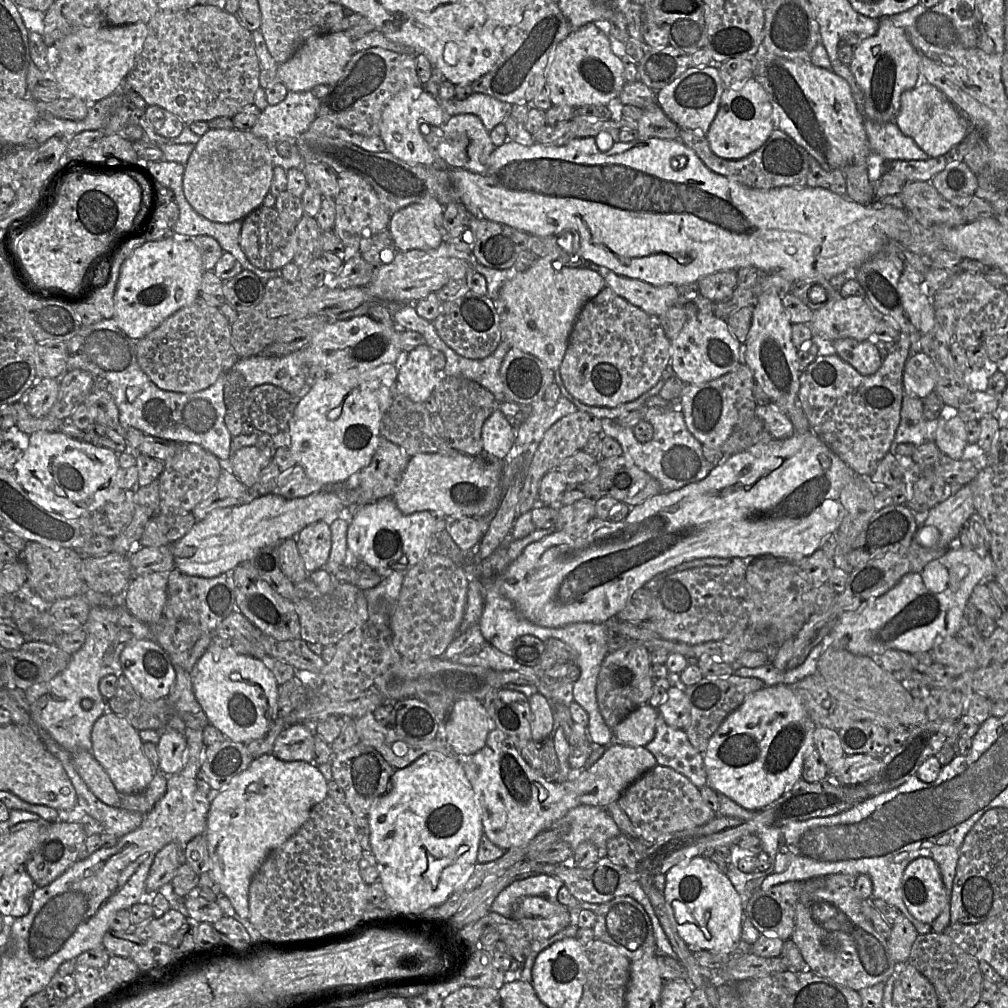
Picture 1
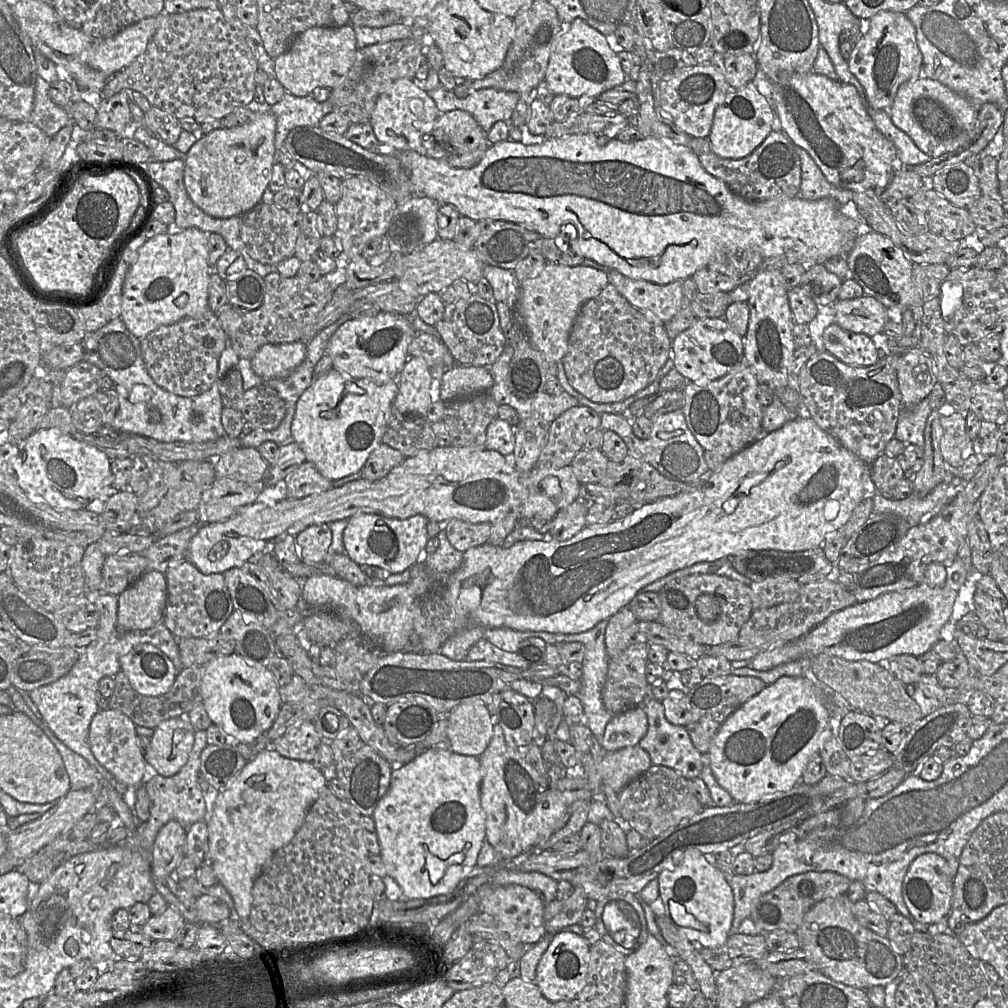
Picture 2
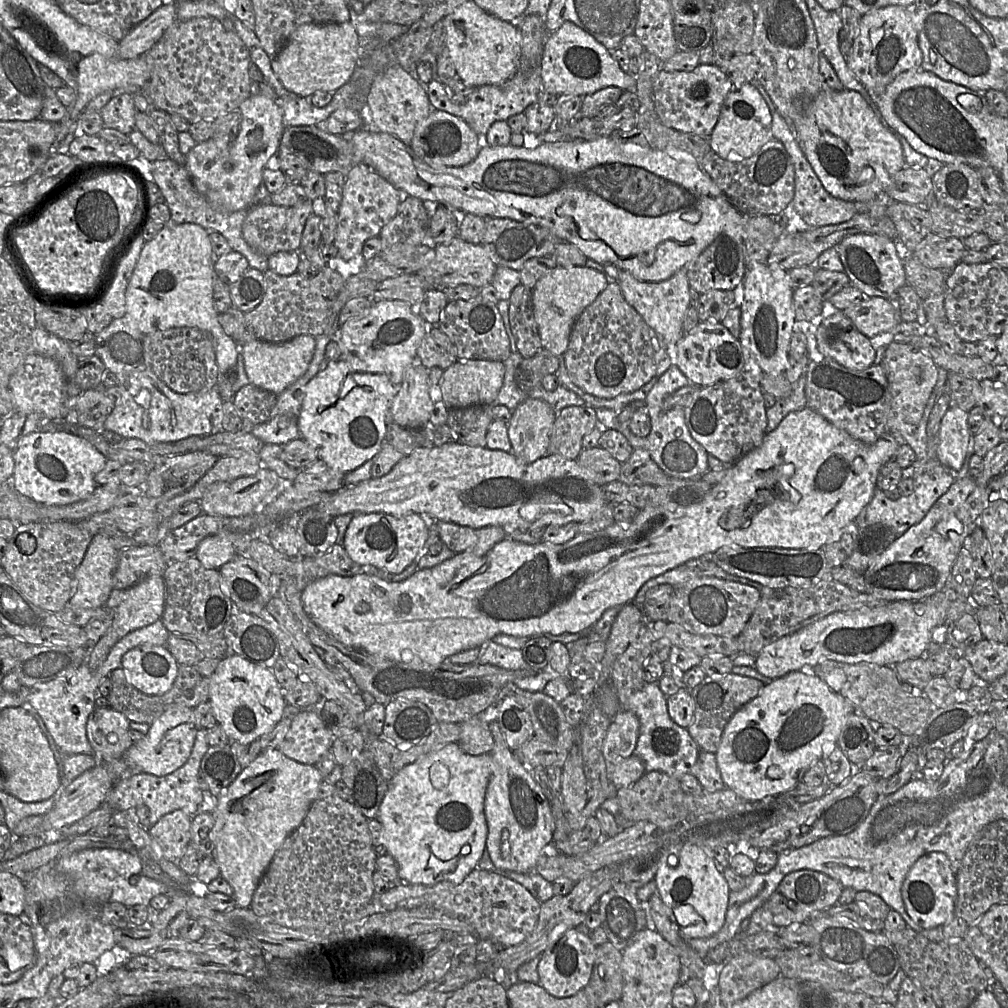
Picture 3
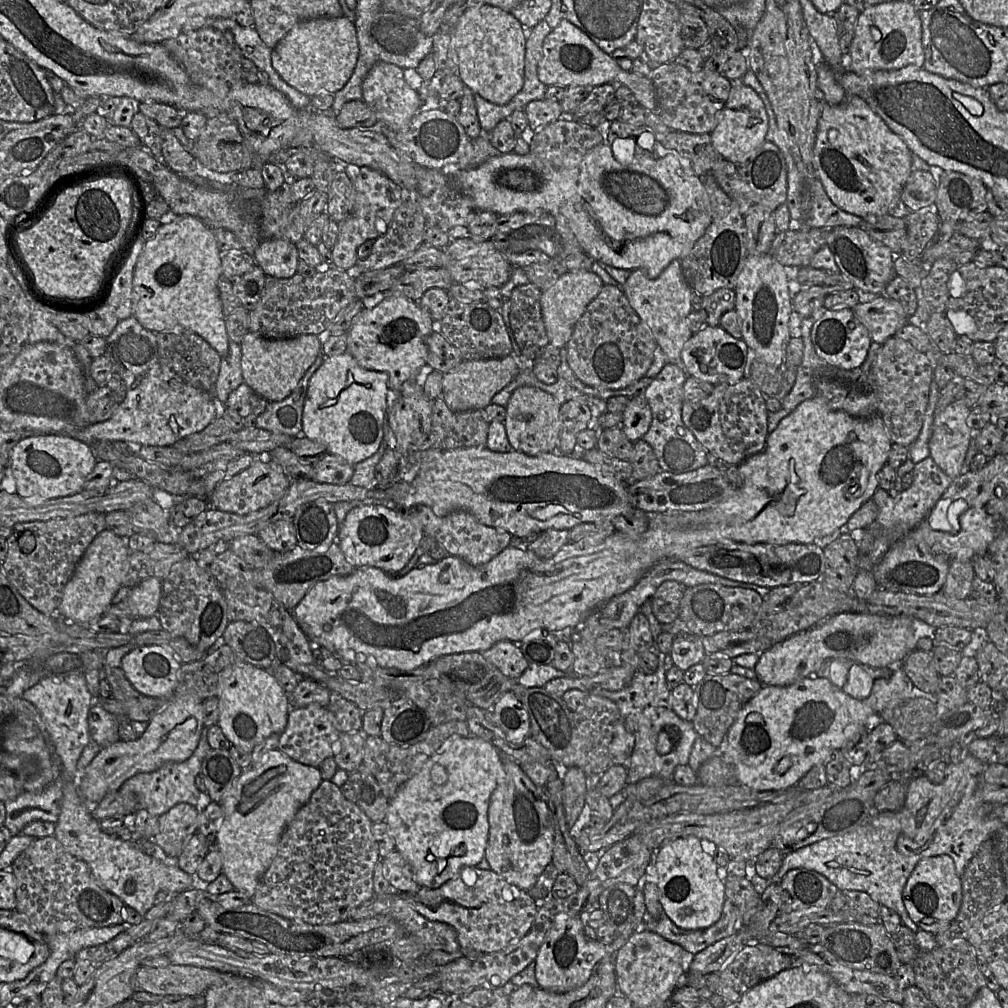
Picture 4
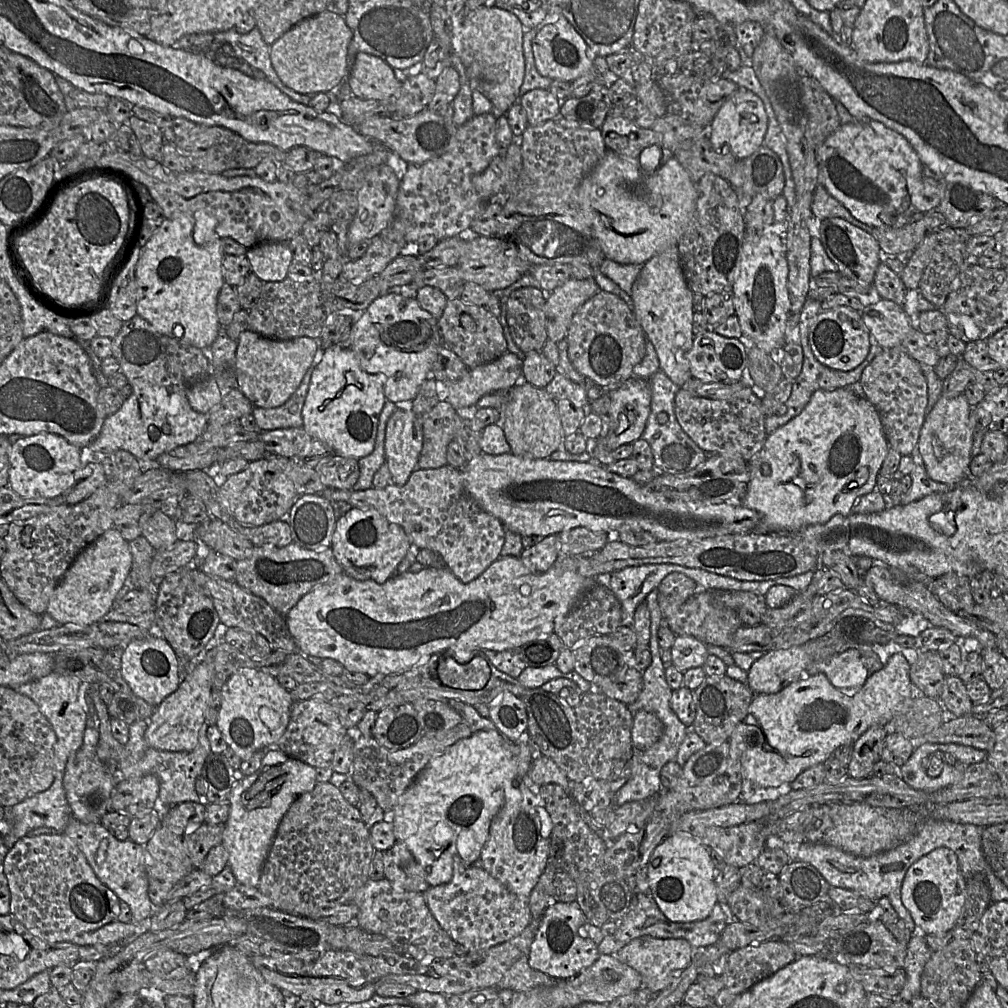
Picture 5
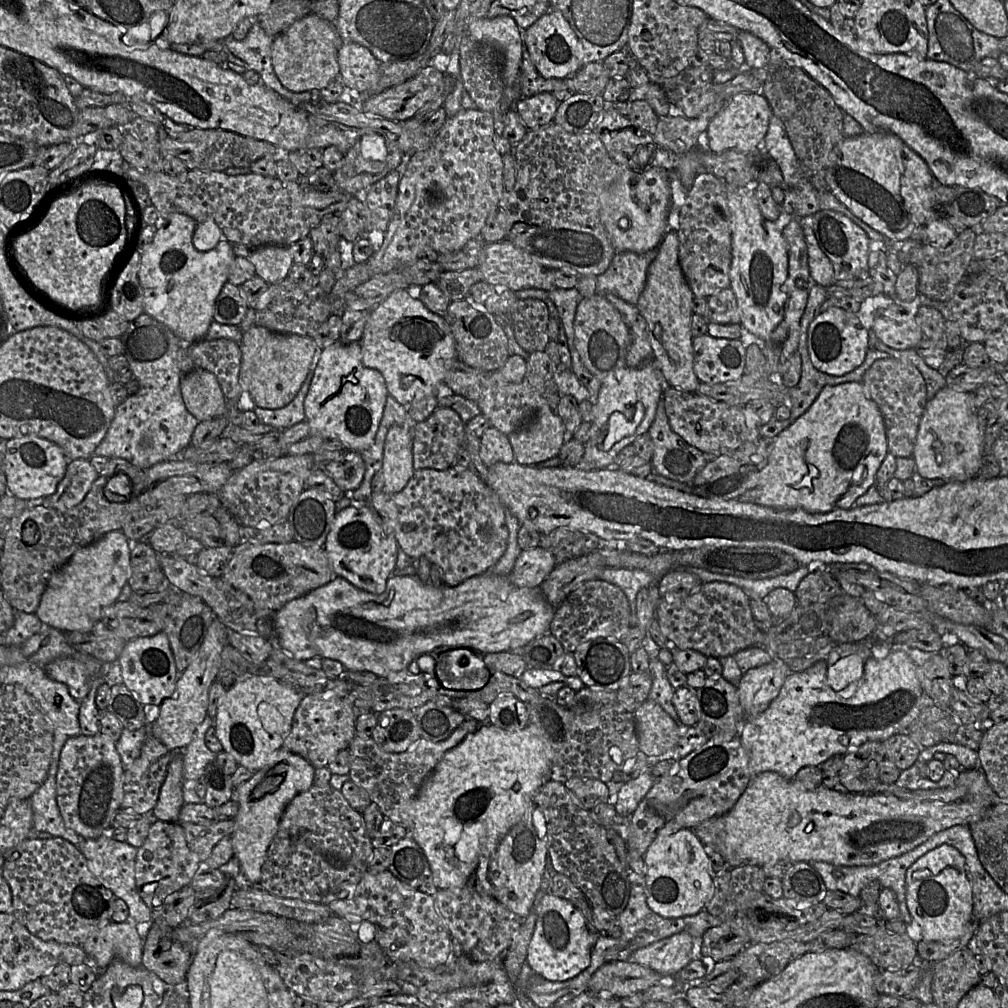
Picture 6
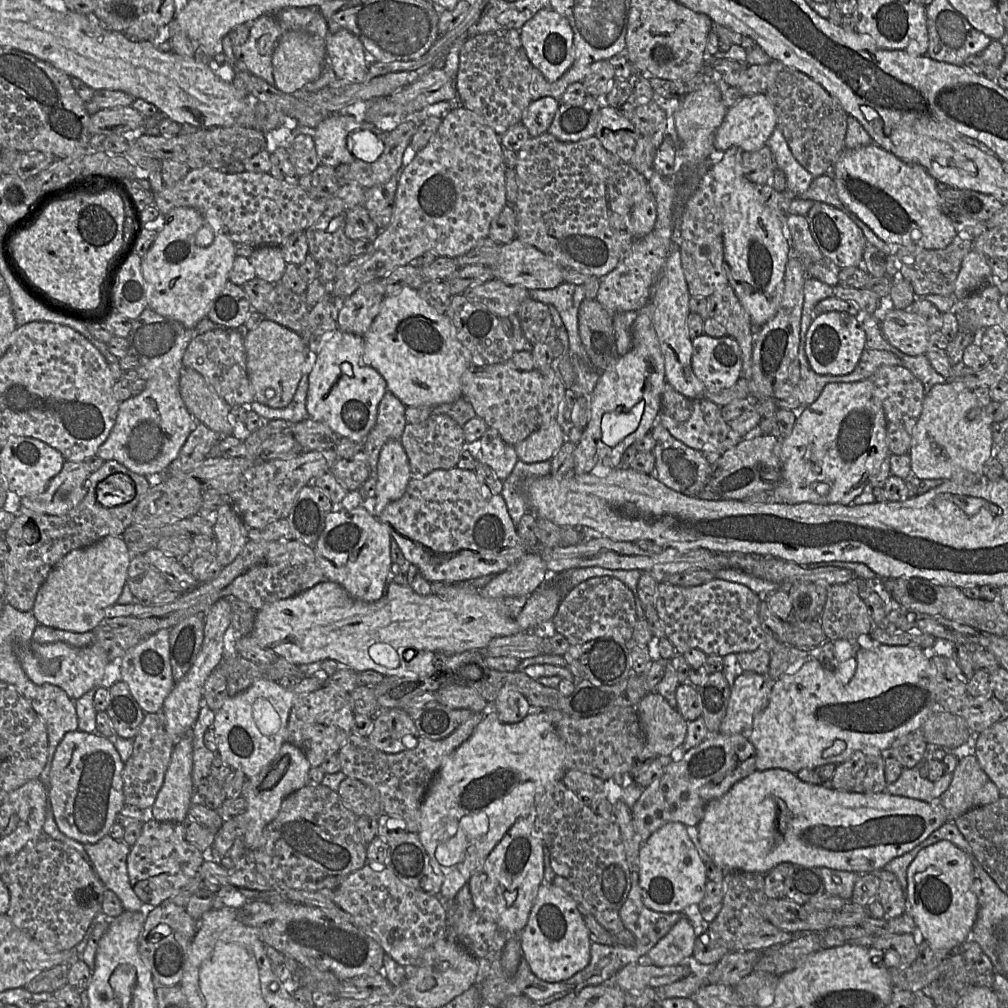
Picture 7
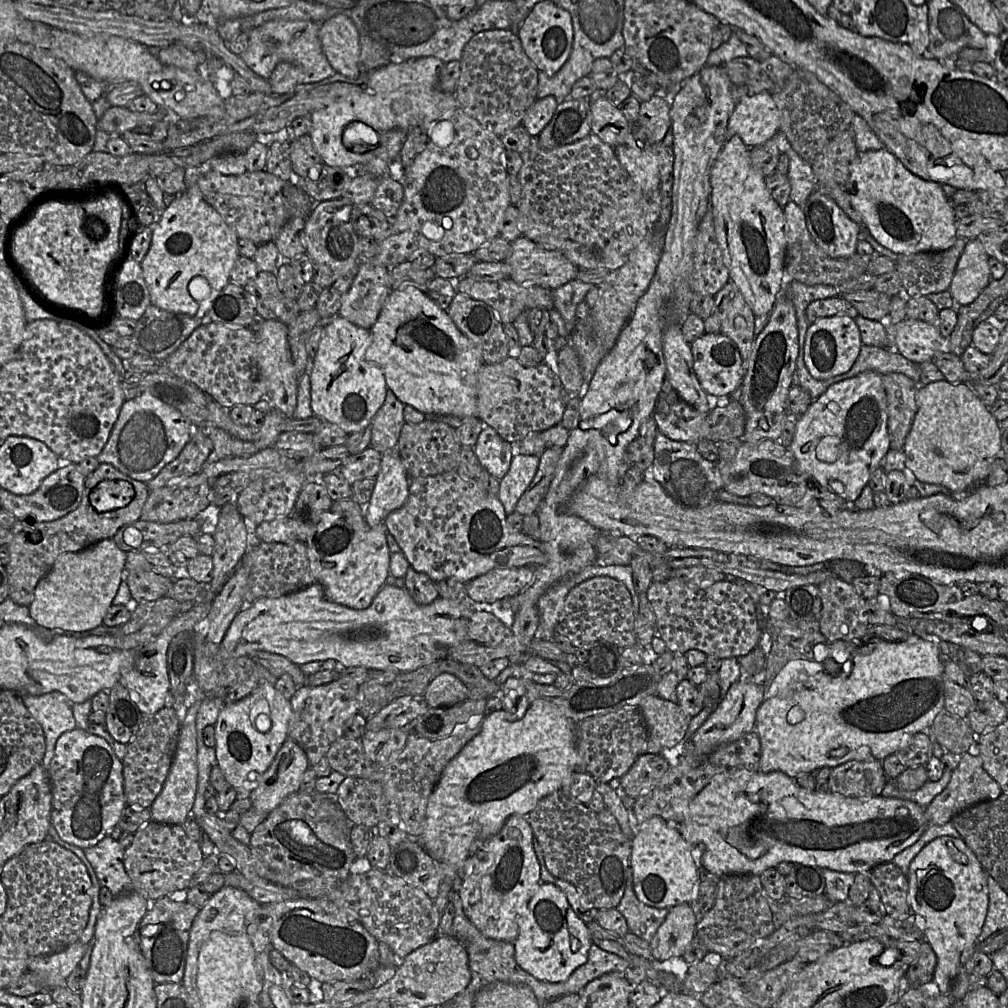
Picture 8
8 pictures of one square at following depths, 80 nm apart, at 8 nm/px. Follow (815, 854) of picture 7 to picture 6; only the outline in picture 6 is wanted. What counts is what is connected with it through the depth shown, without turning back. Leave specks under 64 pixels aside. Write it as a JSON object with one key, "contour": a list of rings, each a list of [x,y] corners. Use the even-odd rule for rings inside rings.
{"contour":[[[766,771],[751,778],[738,801],[724,814],[724,843],[735,851],[744,864],[760,867],[773,865],[779,860],[789,860],[793,864],[823,861],[837,866],[873,866],[909,852],[941,830],[979,821],[988,808],[972,801],[957,800],[951,804],[942,801],[916,801],[881,793],[851,793],[825,786],[809,790],[799,787],[793,779]]]}

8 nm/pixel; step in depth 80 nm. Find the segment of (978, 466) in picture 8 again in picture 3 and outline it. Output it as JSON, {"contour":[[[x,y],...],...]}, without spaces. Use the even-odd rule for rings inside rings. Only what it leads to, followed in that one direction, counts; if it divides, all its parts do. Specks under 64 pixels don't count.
{"contour":[[[950,407],[941,420],[936,459],[951,472],[959,472],[971,439],[968,412]]]}

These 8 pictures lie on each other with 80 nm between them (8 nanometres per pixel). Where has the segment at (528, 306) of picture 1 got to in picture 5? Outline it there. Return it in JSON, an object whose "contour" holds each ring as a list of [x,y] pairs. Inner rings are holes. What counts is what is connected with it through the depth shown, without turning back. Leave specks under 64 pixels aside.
{"contour":[[[594,277],[584,280],[570,278],[563,285],[546,293],[546,331],[556,344],[564,339],[576,311],[600,290]]]}

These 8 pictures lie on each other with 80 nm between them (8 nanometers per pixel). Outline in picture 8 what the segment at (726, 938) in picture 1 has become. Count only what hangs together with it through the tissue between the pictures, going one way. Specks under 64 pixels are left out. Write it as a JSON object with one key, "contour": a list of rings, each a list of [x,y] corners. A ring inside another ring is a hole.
{"contour":[[[653,816],[639,825],[631,841],[630,866],[637,898],[655,908],[671,909],[681,904],[691,904],[701,883],[694,848],[673,823],[660,816]]]}

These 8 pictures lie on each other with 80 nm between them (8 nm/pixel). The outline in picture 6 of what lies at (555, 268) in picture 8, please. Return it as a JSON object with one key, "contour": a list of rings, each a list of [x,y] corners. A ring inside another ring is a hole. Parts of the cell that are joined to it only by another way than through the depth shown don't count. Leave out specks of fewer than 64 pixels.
{"contour":[[[510,240],[485,243],[483,262],[477,267],[482,273],[483,280],[497,288],[507,288],[518,291],[525,288],[551,290],[554,288],[554,271],[537,263],[523,249],[514,245]]]}

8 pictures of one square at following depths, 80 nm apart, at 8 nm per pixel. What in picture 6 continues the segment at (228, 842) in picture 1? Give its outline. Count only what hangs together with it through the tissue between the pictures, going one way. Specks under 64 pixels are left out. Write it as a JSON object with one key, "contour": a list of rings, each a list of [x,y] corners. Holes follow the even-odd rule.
{"contour":[[[282,747],[269,756],[267,764],[263,768],[234,789],[232,799],[238,801],[239,811],[234,819],[234,831],[230,836],[232,838],[234,856],[240,862],[241,874],[250,885],[260,886],[262,867],[266,860],[267,851],[278,831],[284,810],[296,795],[307,791],[313,786],[314,773],[315,768],[305,758]]]}

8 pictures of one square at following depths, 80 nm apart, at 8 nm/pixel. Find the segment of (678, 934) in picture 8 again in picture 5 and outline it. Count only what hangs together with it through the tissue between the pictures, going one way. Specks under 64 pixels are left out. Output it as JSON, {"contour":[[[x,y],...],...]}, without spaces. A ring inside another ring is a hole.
{"contour":[[[642,936],[624,946],[617,954],[618,960],[639,973],[643,987],[657,994],[670,986],[690,965],[692,946],[685,939],[654,938]]]}

